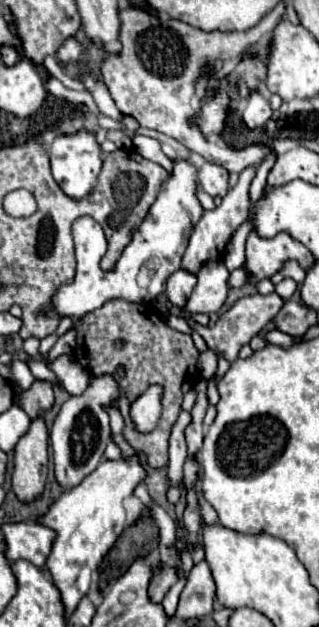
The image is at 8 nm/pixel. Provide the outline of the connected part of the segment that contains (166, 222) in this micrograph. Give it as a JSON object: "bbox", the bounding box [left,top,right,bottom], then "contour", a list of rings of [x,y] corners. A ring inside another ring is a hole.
{"bbox":[43,160,203,318],"contour":[[[179,160],[175,162],[173,174],[167,182],[163,182],[163,190],[159,192],[159,198],[151,206],[149,214],[133,234],[131,244],[123,250],[123,256],[119,258],[113,272],[103,272],[99,268],[97,256],[77,256],[77,274],[71,284],[63,284],[53,294],[49,308],[43,310],[43,316],[58,315],[61,318],[80,318],[87,313],[101,307],[107,300],[125,298],[129,302],[151,302],[165,290],[165,282],[175,270],[181,268],[183,250],[187,248],[187,238],[191,236],[193,222],[197,222],[203,214],[203,208],[197,200],[197,176],[195,168]],[[157,262],[157,270],[155,270]]]}

